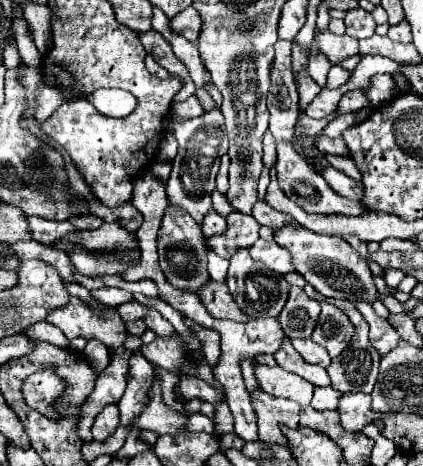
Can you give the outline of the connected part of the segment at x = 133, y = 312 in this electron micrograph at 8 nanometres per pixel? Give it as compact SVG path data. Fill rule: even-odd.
M130 301L130 303L120 305L116 311L120 313L120 317L122 317L124 321L136 321L136 319L142 319L148 309L146 309L144 305L140 305L138 301Z

